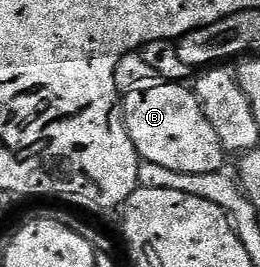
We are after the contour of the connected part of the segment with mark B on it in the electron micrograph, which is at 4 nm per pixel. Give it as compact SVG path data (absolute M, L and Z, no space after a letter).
M153 83L148 87L133 89L130 93L124 94L123 112L125 126L131 135L131 143L135 143L137 156L142 161L159 163L159 167L167 167L167 171L183 171L187 175L222 172L226 168L225 148L219 143L219 135L207 119L196 92L192 88L184 89L185 87L181 83Z

